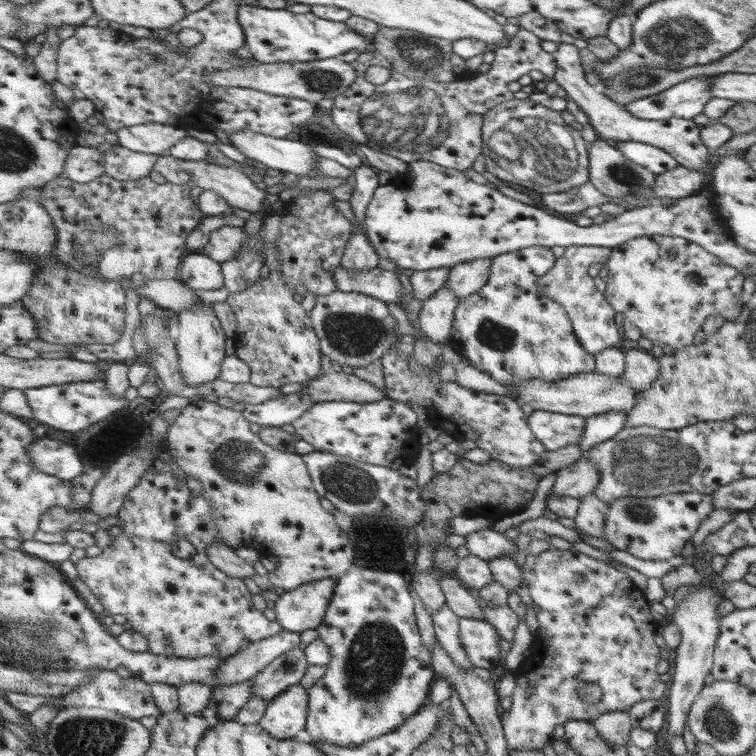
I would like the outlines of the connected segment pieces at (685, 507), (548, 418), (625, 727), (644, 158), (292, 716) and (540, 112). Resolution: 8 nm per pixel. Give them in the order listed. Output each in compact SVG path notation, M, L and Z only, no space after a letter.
M701 492L614 499L609 504L603 536L613 548L626 550L632 556L644 560L668 560L679 554L714 509L711 496Z
M534 410L529 417L532 431L550 450L579 445L586 418L547 410Z
M608 712L593 721L601 737L611 746L628 745L631 725L627 712Z
M620 141L615 147L624 153L624 158L628 158L632 164L642 166L656 176L679 166L672 156L668 156L664 150L652 145L634 141Z
M296 684L270 703L261 725L280 740L299 737L307 730L310 707L310 690Z
M529 98L510 100L495 106L486 115L483 126L483 137L488 143L487 149L487 170L495 176L513 182L512 172L518 176L522 184L529 186L532 191L544 194L557 194L568 192L574 188L589 183L588 176L588 146L590 145L582 138L581 134L575 134L568 128L568 122L564 120L562 111L552 110L544 104L536 104Z

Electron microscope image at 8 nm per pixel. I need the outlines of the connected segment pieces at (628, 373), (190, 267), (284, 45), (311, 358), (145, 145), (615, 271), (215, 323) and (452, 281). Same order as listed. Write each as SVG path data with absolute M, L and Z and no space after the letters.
M631 349L625 353L625 371L622 376L637 391L646 390L658 378L658 357L643 349Z
M202 251L185 257L180 278L194 290L223 290L227 287L223 264Z
M244 4L239 19L247 32L247 44L254 58L265 63L312 62L336 58L346 52L366 52L374 39L350 28L347 22L326 20L313 12L297 14L286 7L270 9Z
M270 216L263 228L265 254L273 263L264 278L244 292L232 293L228 304L234 308L239 320L236 354L252 368L252 384L282 388L294 382L309 382L322 374L323 342L315 329L311 311L296 300L296 291L285 281L283 260L278 239L282 237L282 216Z
M162 123L124 127L117 134L120 145L135 152L152 155L170 154L172 148L189 137L187 129Z
M644 236L633 239L620 247L615 247L608 265L608 277L605 279L604 296L616 312L641 330L642 336L653 342L654 346L672 346L681 349L692 345L696 332L703 328L709 316L722 316L734 320L745 304L743 282L746 276L733 266L728 266L717 256L706 252L699 244L680 239L676 236Z
M202 302L194 309L180 312L178 320L180 339L177 345L184 378L192 386L215 382L222 377L223 364L227 358L226 340L228 340L228 336L220 317L216 314L212 305Z
M481 258L456 265L451 269L447 287L456 292L458 300L466 301L489 282L493 262L493 258Z

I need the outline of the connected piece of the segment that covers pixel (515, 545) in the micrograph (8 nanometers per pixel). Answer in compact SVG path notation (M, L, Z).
M484 529L473 532L467 537L467 547L471 554L490 561L503 556L514 557L519 553L519 542L512 540L502 532L494 529Z

